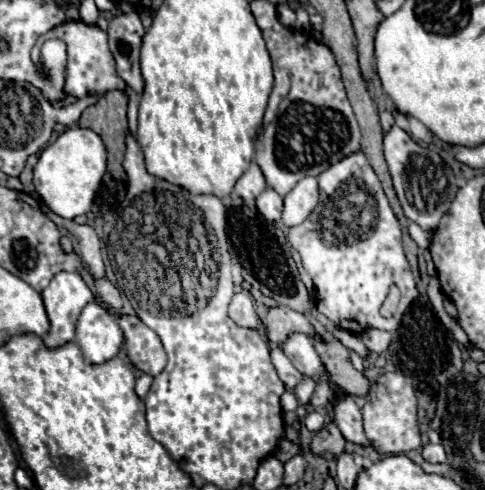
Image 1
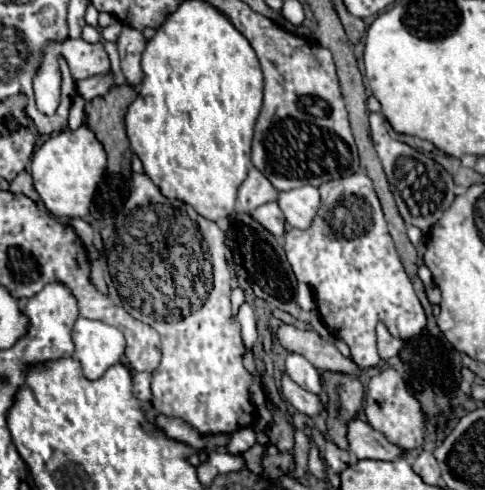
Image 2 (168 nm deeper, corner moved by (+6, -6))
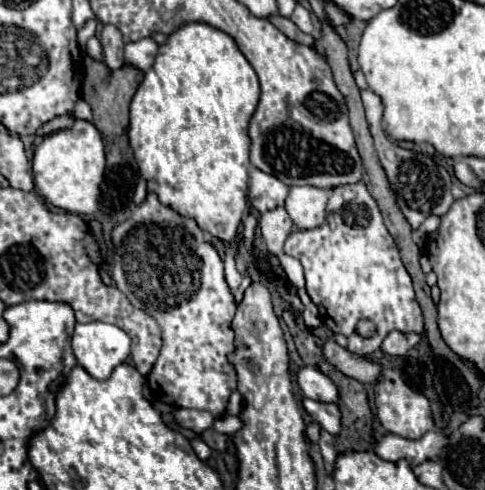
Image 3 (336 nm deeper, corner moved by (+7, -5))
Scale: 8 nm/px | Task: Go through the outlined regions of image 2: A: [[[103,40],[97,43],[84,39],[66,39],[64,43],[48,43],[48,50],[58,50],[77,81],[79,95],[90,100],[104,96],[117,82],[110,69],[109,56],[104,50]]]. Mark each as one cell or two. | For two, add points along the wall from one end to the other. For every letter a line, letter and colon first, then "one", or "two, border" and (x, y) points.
A: two, border (110, 70), (106, 73), (97, 73), (77, 81)

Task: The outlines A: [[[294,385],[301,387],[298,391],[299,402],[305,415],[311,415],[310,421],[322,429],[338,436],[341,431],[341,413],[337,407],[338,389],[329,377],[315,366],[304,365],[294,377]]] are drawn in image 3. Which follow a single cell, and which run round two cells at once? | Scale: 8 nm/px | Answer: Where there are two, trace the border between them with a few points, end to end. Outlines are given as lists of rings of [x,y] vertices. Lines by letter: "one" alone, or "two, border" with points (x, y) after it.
A: two, border (301, 396), (318, 400), (335, 403)

